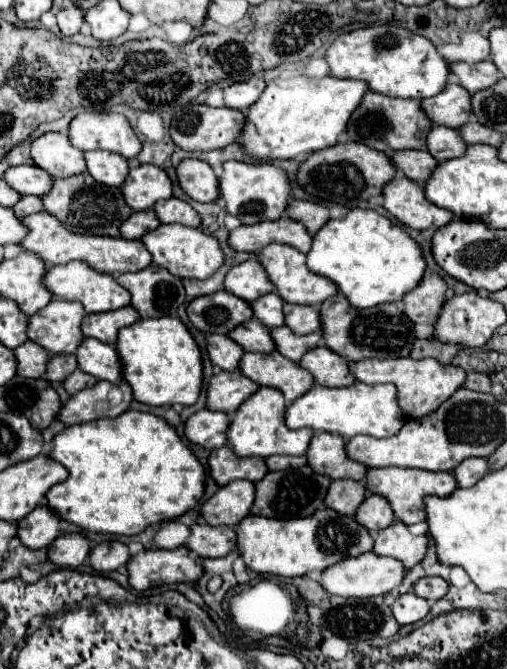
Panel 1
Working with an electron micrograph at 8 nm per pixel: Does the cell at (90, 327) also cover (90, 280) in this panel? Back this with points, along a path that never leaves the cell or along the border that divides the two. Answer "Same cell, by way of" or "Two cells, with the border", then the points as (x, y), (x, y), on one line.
Two cells, with the border (86, 314), (114, 311), (115, 309), (123, 308), (131, 304)

